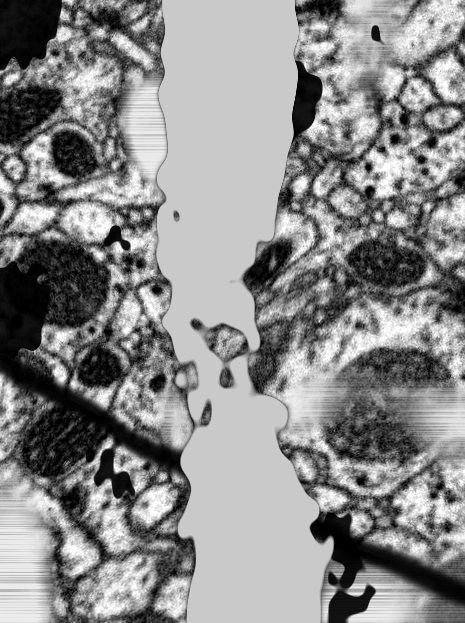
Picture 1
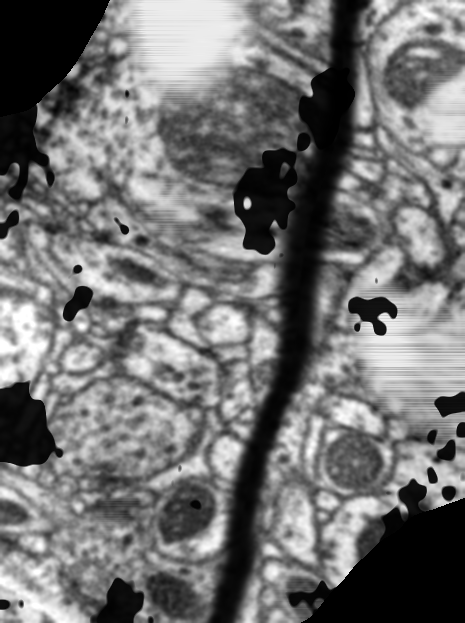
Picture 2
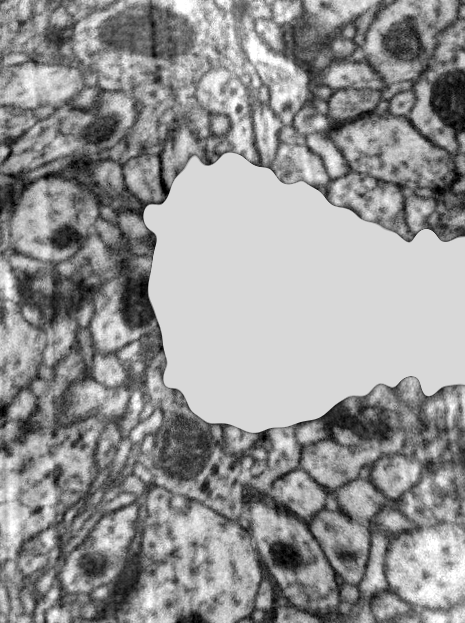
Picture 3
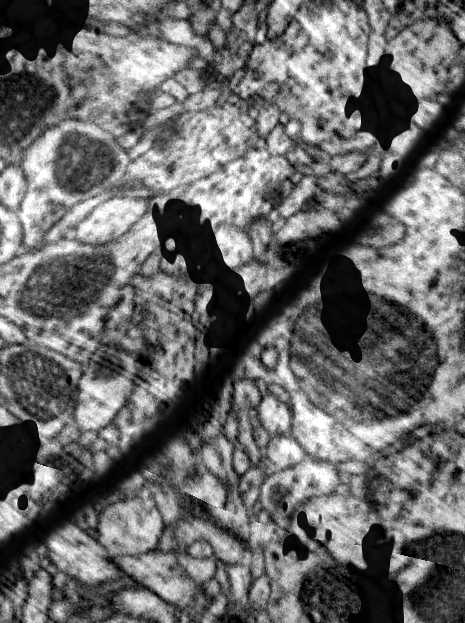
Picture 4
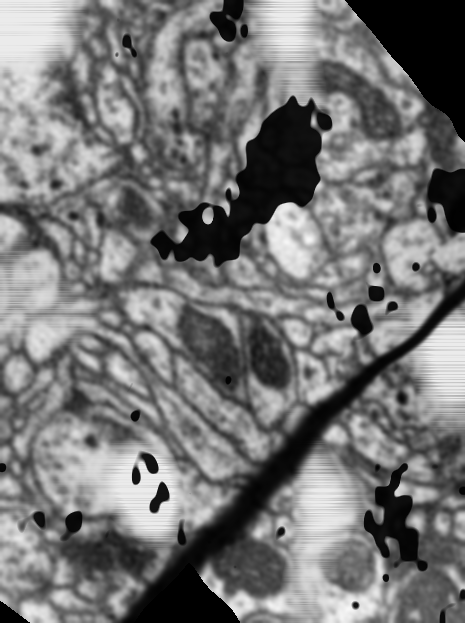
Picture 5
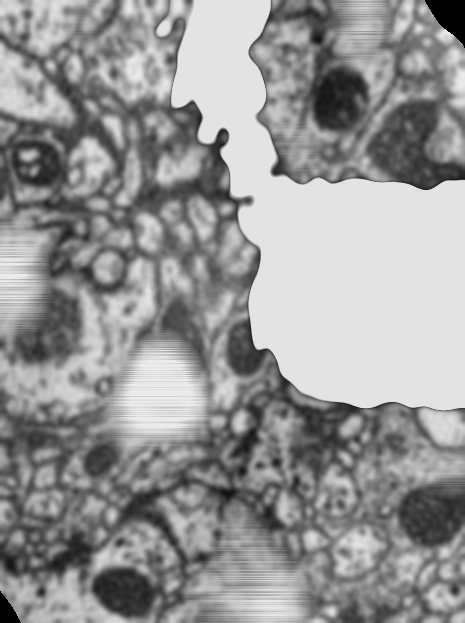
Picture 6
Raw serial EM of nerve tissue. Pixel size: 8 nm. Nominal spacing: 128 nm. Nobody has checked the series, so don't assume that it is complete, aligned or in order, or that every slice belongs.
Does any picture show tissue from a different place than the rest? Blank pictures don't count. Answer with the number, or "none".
none

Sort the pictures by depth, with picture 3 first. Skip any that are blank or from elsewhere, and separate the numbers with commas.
3, 5, 6, 1, 4, 2

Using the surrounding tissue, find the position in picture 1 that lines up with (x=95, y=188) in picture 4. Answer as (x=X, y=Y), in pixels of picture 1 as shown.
(x=92, y=183)

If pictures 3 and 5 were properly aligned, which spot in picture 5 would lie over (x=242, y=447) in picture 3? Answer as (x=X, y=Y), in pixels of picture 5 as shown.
(x=104, y=268)

